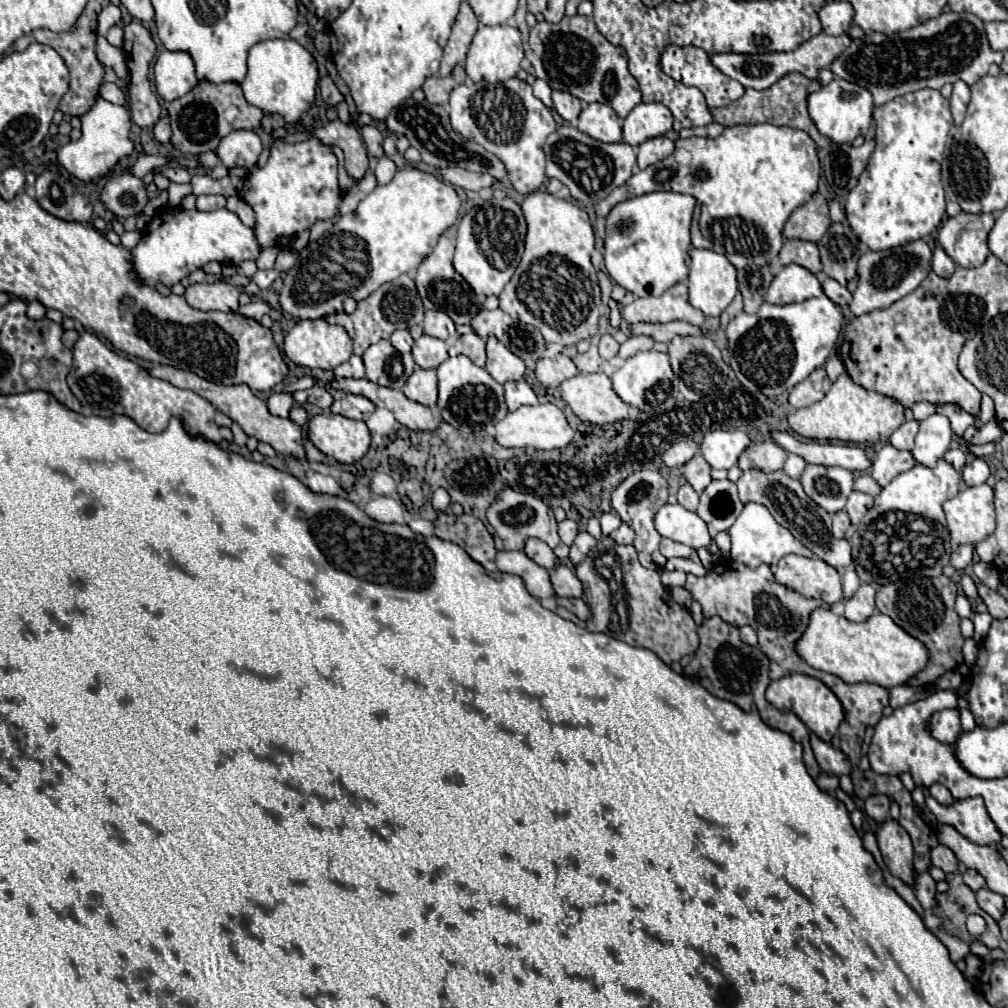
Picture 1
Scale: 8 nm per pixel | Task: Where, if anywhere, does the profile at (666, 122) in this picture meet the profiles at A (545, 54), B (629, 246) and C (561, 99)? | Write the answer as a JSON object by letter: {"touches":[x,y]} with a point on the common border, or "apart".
{"A":{"touches":[632,109]},"B":"apart","C":"apart"}

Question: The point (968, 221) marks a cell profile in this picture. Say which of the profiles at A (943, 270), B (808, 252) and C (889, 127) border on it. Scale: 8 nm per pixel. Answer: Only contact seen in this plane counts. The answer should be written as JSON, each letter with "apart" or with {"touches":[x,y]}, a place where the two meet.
{"A":{"touches":[948,254]},"B":"apart","C":{"touches":[940,224]}}

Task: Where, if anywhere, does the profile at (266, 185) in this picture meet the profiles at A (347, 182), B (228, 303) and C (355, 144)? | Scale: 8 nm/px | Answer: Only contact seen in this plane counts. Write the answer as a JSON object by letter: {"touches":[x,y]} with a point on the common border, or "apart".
{"A":{"touches":[337,177]},"B":"apart","C":{"touches":[307,139]}}

